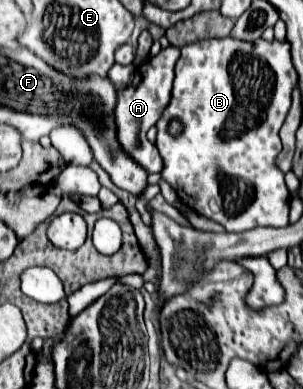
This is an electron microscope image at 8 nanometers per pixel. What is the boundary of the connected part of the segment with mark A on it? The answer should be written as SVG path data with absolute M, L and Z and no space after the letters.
M170 45L170 47L162 49L156 57L152 57L150 61L146 61L138 69L138 79L140 79L138 83L132 83L130 87L118 91L118 105L114 111L116 113L116 125L118 125L118 140L122 148L128 151L128 155L132 155L150 173L160 173L164 169L164 161L162 161L156 145L152 145L146 139L146 131L156 125L162 111L170 103L174 65L176 65L178 57L180 57L178 47Z

